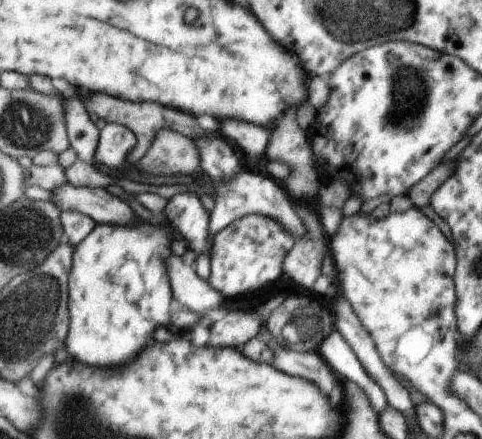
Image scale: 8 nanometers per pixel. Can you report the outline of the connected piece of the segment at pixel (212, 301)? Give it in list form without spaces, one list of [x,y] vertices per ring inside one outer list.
[[[174,251],[166,260],[166,266],[170,278],[174,280],[174,300],[200,316],[204,316],[208,310],[224,308],[223,296],[202,280],[189,265],[183,264],[180,253]]]

